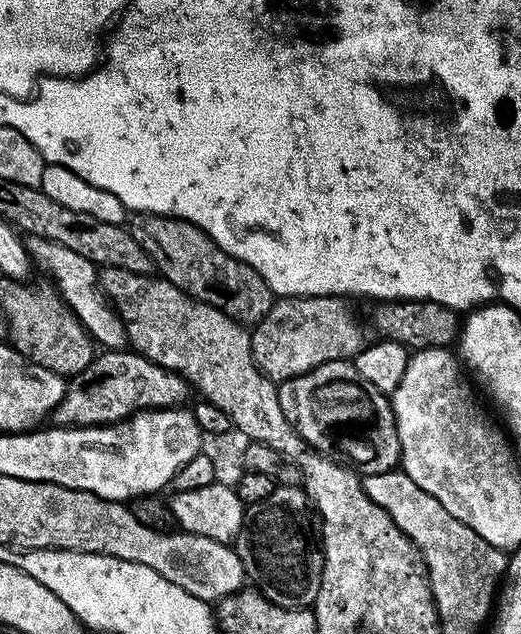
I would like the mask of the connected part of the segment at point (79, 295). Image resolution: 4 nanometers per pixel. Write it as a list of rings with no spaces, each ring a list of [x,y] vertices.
[[[28,236],[26,247],[31,263],[35,267],[37,264],[53,280],[51,283],[60,299],[78,317],[81,326],[86,329],[93,341],[104,350],[123,349],[126,344],[124,324],[113,308],[111,300],[104,295],[104,289],[100,286],[98,266],[90,262],[90,258],[82,258],[82,254],[69,250],[66,246],[58,246],[58,242],[50,242],[46,238]]]

